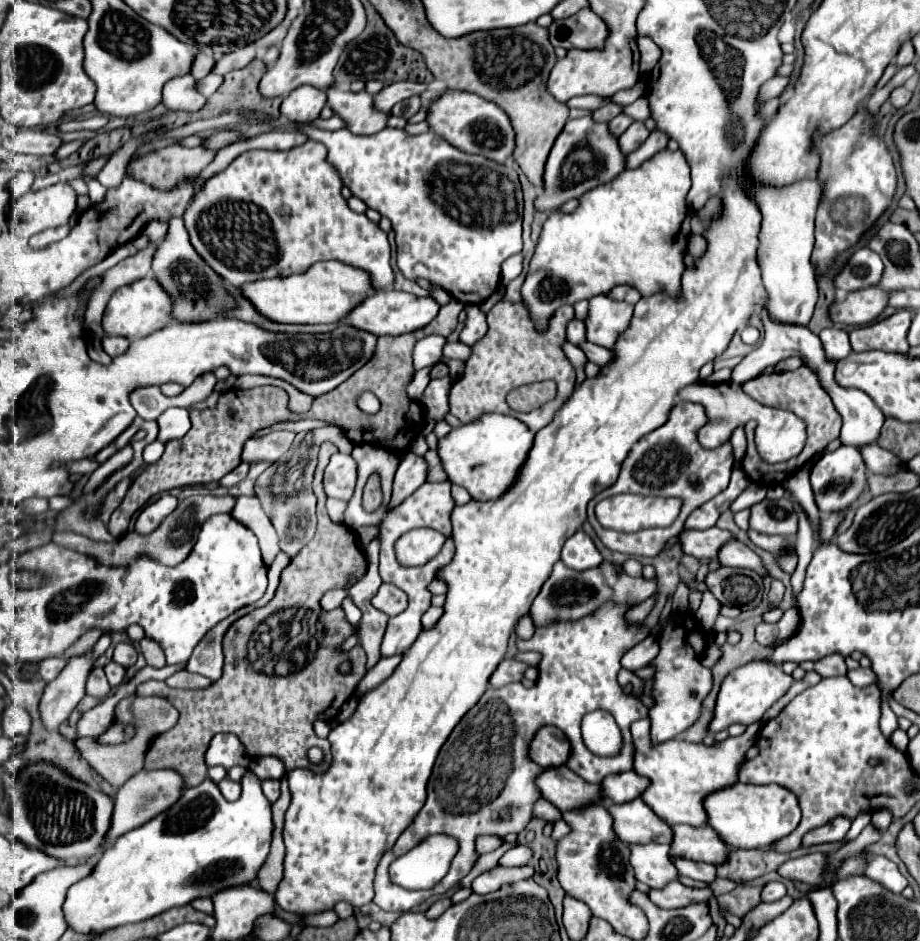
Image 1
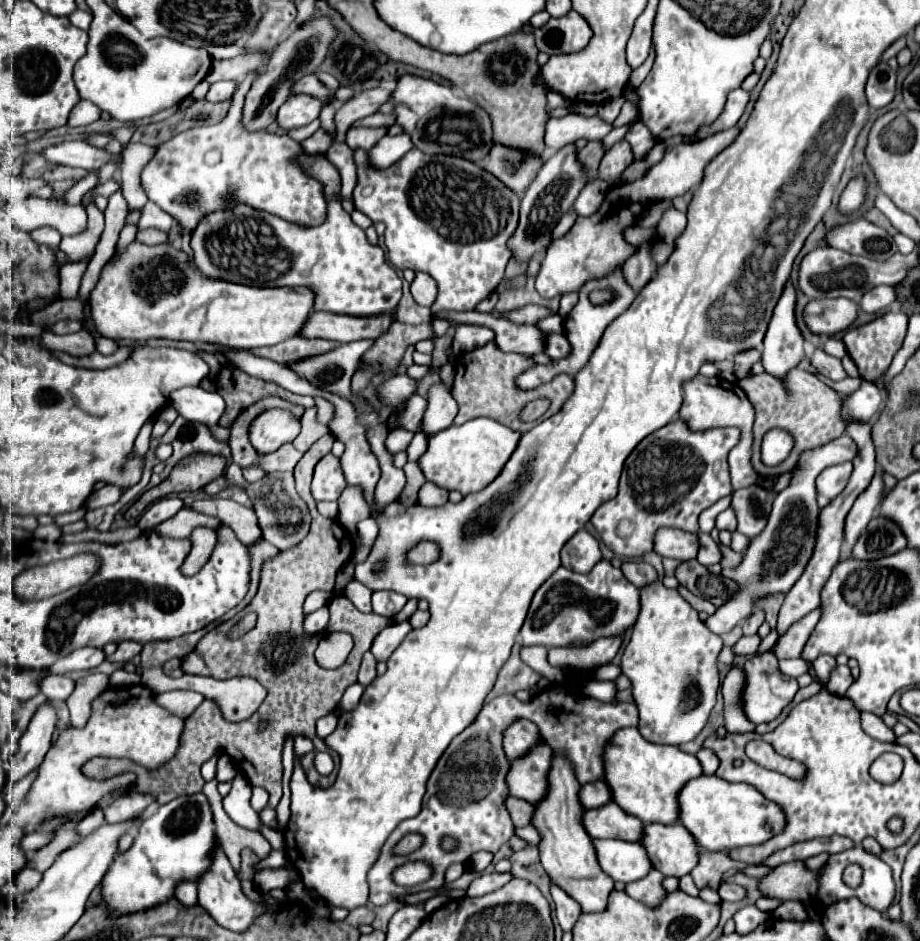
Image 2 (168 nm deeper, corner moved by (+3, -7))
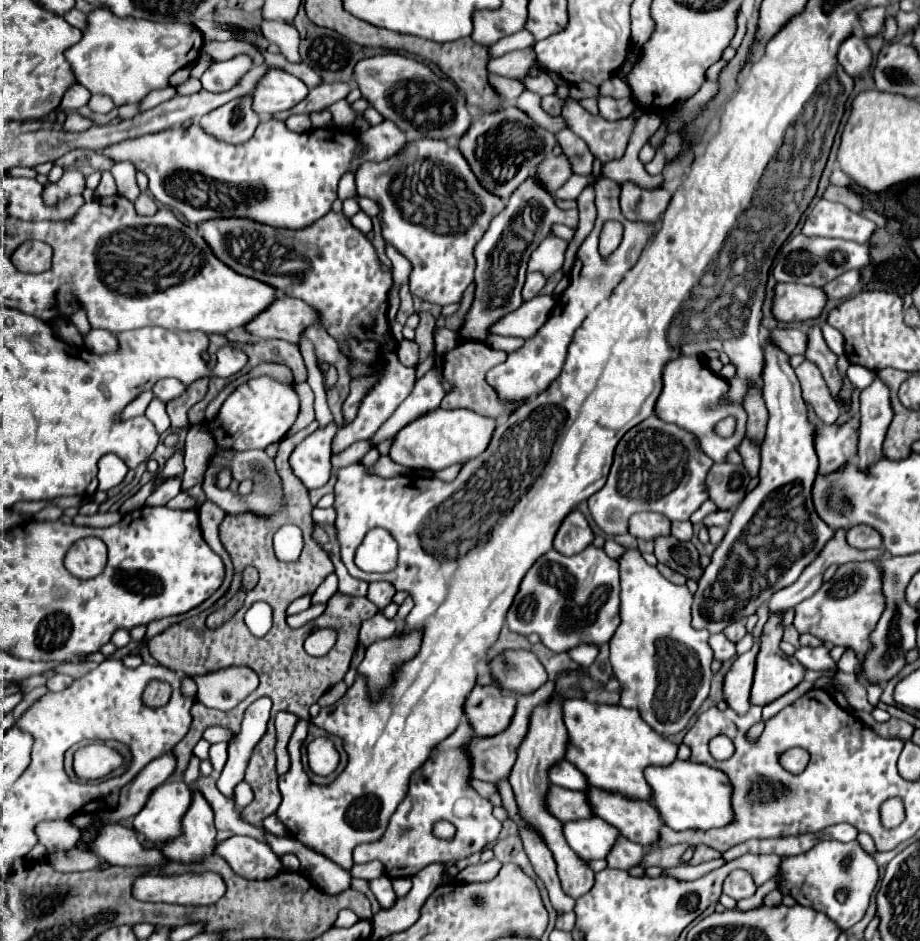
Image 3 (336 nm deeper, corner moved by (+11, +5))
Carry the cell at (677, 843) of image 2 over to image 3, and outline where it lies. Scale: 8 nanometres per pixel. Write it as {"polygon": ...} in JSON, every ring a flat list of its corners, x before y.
{"polygon":[[593,786,589,788,587,796,591,800,595,816,619,828,621,836,635,844,641,844,643,848,657,846,663,820,651,802,629,800,621,794,609,794]]}

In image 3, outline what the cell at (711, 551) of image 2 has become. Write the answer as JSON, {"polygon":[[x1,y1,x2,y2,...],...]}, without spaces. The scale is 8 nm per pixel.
{"polygon":[[687,520,687,522,673,522,671,534,673,534,677,540,689,542,689,540,693,538,693,524,691,524,689,520]]}

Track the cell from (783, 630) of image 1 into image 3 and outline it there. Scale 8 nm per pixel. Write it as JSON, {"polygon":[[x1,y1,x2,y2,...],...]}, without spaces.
{"polygon":[[723,632,721,634,713,634,709,638,709,644,713,648,715,658,721,660,721,662,725,662,725,660,729,660,729,658,735,656,735,644,731,644,731,640,727,640,727,636]]}

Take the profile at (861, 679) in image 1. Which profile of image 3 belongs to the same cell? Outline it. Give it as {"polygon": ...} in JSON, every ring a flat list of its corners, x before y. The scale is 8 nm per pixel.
{"polygon":[[825,646,819,648,799,648,795,652,795,658,809,670,817,670,817,672,837,672,837,662,831,658,829,650]]}

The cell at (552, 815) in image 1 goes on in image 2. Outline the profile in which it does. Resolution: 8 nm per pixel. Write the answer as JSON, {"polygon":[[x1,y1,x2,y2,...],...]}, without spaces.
{"polygon":[[507,798,505,800,505,808,509,810,511,814,511,820,517,828,521,826,529,826,531,824,531,812,533,812,533,804,525,802,525,800,519,800,519,798]]}

